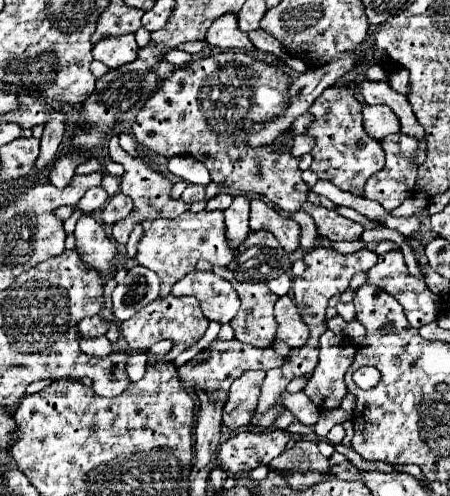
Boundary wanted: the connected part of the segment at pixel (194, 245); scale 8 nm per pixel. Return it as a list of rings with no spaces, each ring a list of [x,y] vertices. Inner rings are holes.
[[[186,211],[176,219],[142,221],[142,227],[144,235],[138,245],[136,261],[152,269],[160,277],[160,297],[170,295],[172,285],[184,275],[188,275],[188,271],[192,271],[192,267],[200,259],[210,261],[212,265],[228,265],[236,255],[236,249],[228,247],[228,239],[224,235],[222,211],[200,211],[200,213]]]

